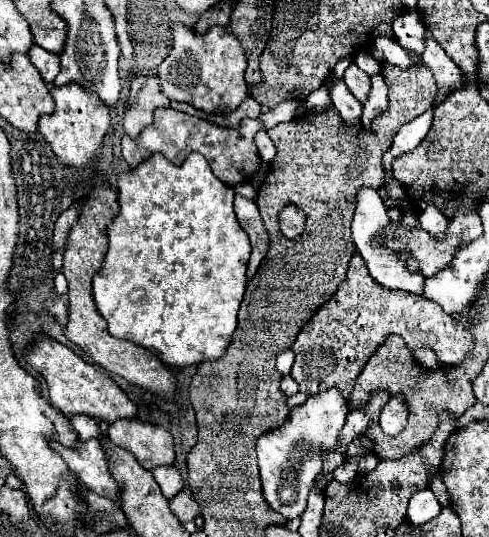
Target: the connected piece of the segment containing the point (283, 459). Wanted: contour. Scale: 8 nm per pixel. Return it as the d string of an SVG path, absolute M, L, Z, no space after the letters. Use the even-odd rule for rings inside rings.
M327 390L323 394L311 396L303 406L295 408L281 430L271 430L263 434L257 442L257 458L261 472L261 490L267 504L283 514L287 520L299 518L307 508L309 482L321 472L321 450L315 442L335 442L339 430L343 428L347 416L347 400L337 390ZM305 450L305 456L301 456Z

